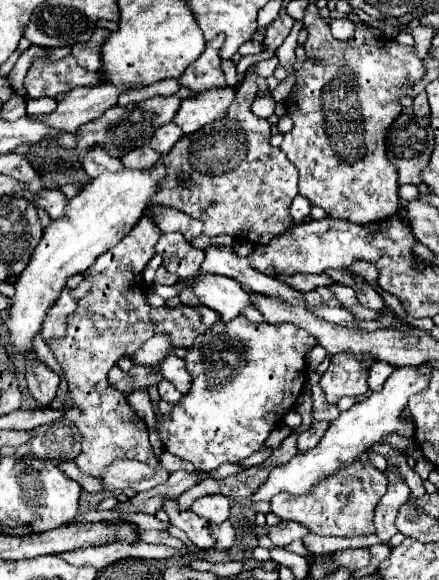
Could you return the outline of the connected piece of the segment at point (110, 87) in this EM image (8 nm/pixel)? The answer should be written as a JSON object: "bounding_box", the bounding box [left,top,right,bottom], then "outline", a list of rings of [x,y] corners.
{"bounding_box":[34,81,122,131],"outline":[[[110,81],[92,87],[76,87],[58,103],[56,111],[34,119],[50,123],[50,127],[60,127],[62,131],[76,131],[80,125],[94,121],[108,107],[116,105],[120,91],[122,89]]]}

